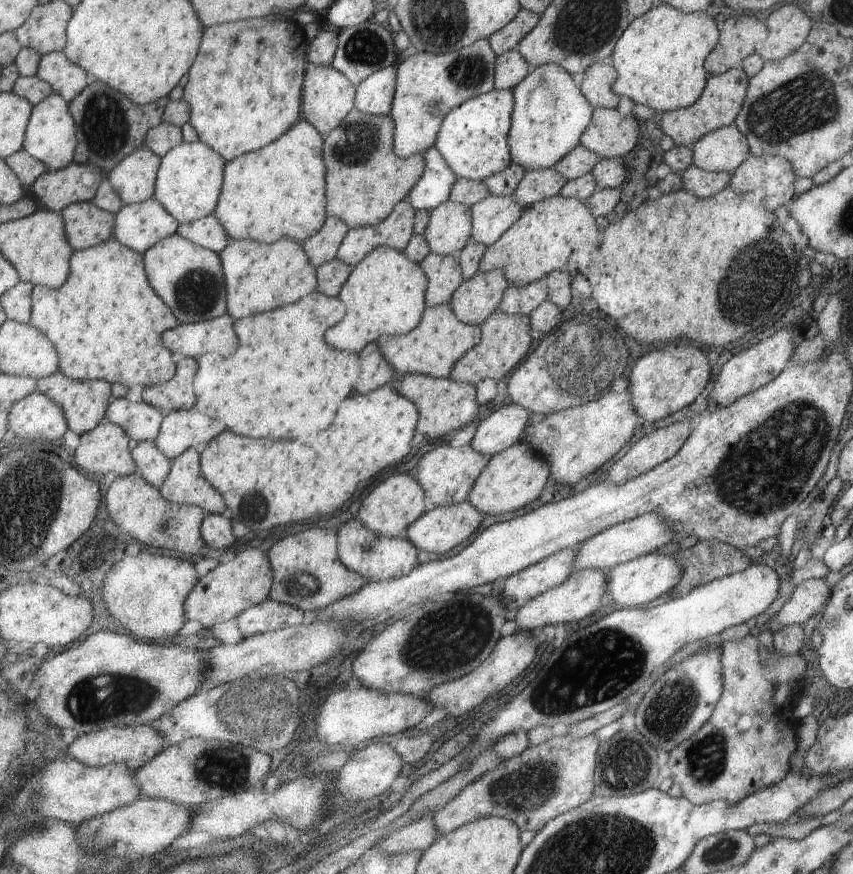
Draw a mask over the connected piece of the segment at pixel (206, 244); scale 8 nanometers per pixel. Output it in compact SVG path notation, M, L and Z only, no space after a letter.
M213 214L190 223L180 223L175 233L197 246L216 253L232 241Z

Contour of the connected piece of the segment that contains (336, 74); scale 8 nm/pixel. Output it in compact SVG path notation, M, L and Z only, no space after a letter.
M306 62L302 80L301 118L311 124L320 135L326 135L354 108L354 90L352 82L333 67L317 66Z

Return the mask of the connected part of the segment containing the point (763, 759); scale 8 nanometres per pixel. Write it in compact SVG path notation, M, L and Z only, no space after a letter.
M745 635L738 641L725 641L720 643L720 663L721 663L721 676L722 676L722 689L719 700L715 703L713 712L709 718L703 723L701 728L698 728L689 738L686 738L681 744L678 744L673 750L668 752L667 766L669 768L670 776L673 783L677 783L682 790L682 796L694 805L700 805L714 800L726 800L727 802L734 803L759 790L760 788L775 784L779 782L787 773L790 768L789 755L793 752L796 745L796 736L794 728L797 724L797 719L791 713L795 707L798 698L802 694L802 689L807 680L807 670L805 660L799 655L780 655L775 652L768 656L765 662L759 660L759 646L757 640L753 635Z

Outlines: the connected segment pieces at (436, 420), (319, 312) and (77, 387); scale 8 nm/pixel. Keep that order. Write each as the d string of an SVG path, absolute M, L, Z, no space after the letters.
M407 373L393 378L390 382L393 390L408 398L417 409L419 418L415 432L429 438L439 438L451 430L460 430L479 414L476 390L471 383L457 382L447 378L433 378L417 373Z
M315 290L293 304L235 320L233 328L239 338L239 348L231 354L231 358L219 358L219 362L213 362L213 368L205 368L201 378L193 378L194 409L221 421L228 431L252 439L293 440L319 432L319 428L335 416L339 402L351 394L361 370L357 354L335 350L323 340L325 328L337 324L344 312L345 307L339 298L328 297Z
M57 371L49 376L37 379L36 383L35 392L41 393L57 403L61 412L63 412L67 428L78 436L89 432L105 419L106 406L112 400L110 395L111 384L101 379L88 381L68 379L64 374Z

